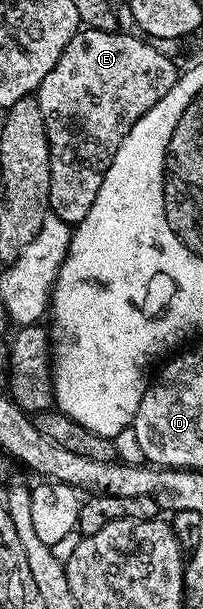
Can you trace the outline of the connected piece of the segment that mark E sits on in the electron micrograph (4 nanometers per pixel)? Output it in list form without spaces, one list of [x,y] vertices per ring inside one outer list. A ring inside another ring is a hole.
[[[84,27],[77,31],[74,37],[70,37],[70,45],[66,45],[66,49],[62,49],[62,57],[58,57],[58,65],[54,65],[54,69],[50,69],[50,73],[46,73],[46,77],[42,77],[40,88],[34,93],[34,98],[42,109],[42,117],[46,125],[48,148],[50,149],[50,197],[48,198],[48,205],[51,214],[58,216],[58,218],[66,221],[69,225],[75,225],[83,221],[86,213],[90,213],[90,205],[94,205],[94,197],[96,195],[92,192],[92,175],[98,175],[102,179],[106,177],[106,173],[114,161],[114,153],[118,153],[118,149],[125,137],[130,133],[130,129],[134,129],[136,122],[147,111],[154,109],[154,105],[158,105],[158,101],[162,101],[162,97],[166,97],[168,88],[173,87],[178,78],[178,70],[176,71],[175,65],[172,64],[174,62],[173,56],[162,51],[155,42],[149,41],[139,34],[136,34],[137,36],[120,34],[119,30],[99,31],[93,27]],[[92,159],[104,159],[104,167],[92,167]]]

